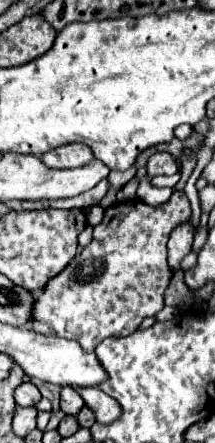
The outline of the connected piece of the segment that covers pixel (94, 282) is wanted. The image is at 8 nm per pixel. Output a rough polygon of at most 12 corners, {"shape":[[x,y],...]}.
{"shape":[[184,191],[104,211],[30,329],[94,351],[164,309]]}

